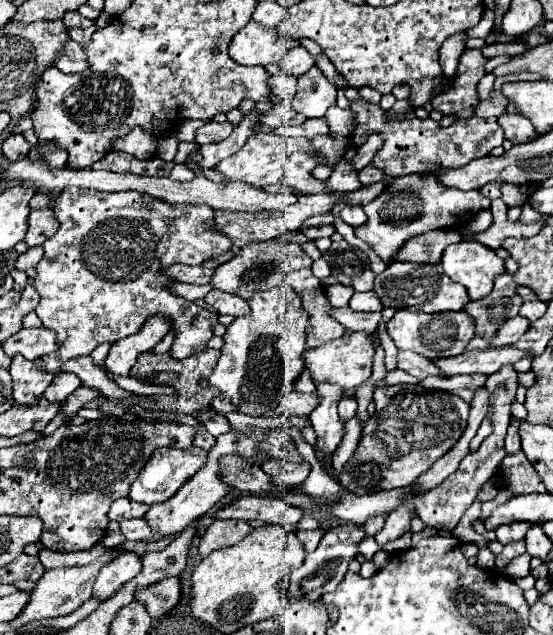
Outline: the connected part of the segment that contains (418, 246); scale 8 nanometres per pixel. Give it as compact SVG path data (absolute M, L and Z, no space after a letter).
M439 229L435 233L425 233L407 241L407 247L399 251L397 261L439 263L443 249L459 241L463 241L463 237L459 231L453 231L453 229Z

